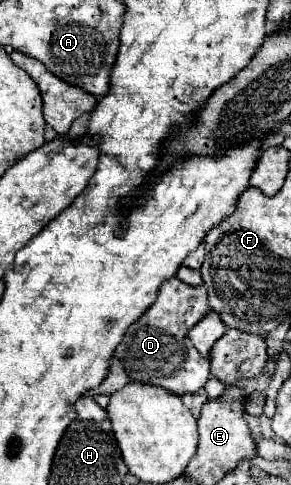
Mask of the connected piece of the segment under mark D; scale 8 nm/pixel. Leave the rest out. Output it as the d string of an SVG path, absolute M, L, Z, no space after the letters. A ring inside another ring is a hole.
M177 276L161 284L157 300L149 306L143 316L129 326L121 346L115 350L115 358L127 370L131 382L161 386L173 394L197 392L205 386L211 376L209 360L201 358L197 348L189 340L189 330L211 312L205 286L189 286Z

